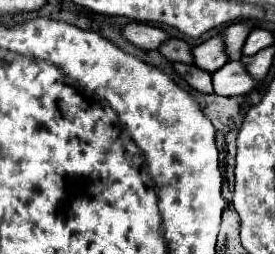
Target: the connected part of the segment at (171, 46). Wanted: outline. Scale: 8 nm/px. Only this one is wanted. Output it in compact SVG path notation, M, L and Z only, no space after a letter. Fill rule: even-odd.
M169 39L167 43L161 45L159 49L161 55L165 55L169 61L179 61L179 63L193 63L193 53L191 45L183 39Z

